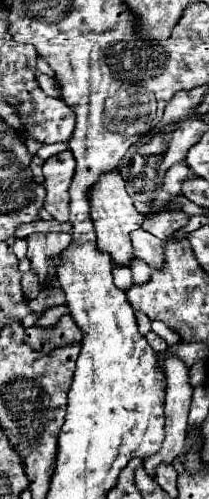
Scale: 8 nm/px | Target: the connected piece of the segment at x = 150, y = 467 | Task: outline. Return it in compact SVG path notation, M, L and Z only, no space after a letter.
M169 359L167 369L167 391L165 391L165 441L161 449L145 459L145 471L155 477L161 463L173 463L185 449L187 441L187 411L191 405L189 369L179 359Z

